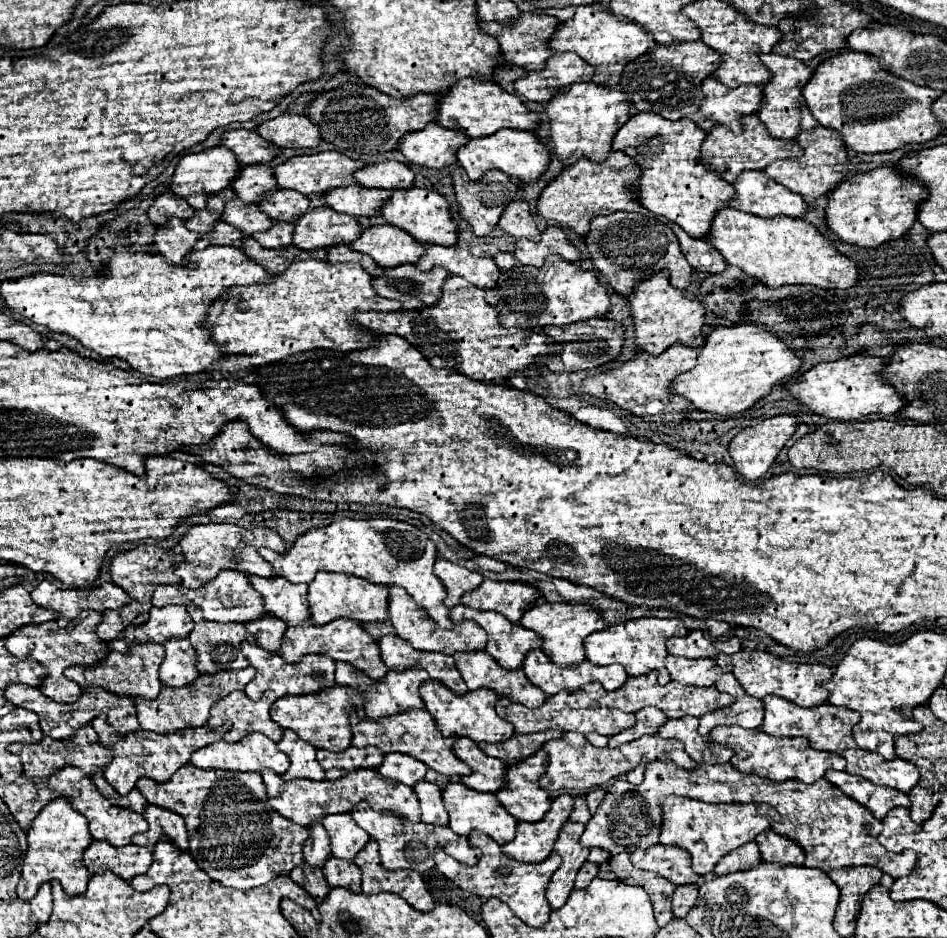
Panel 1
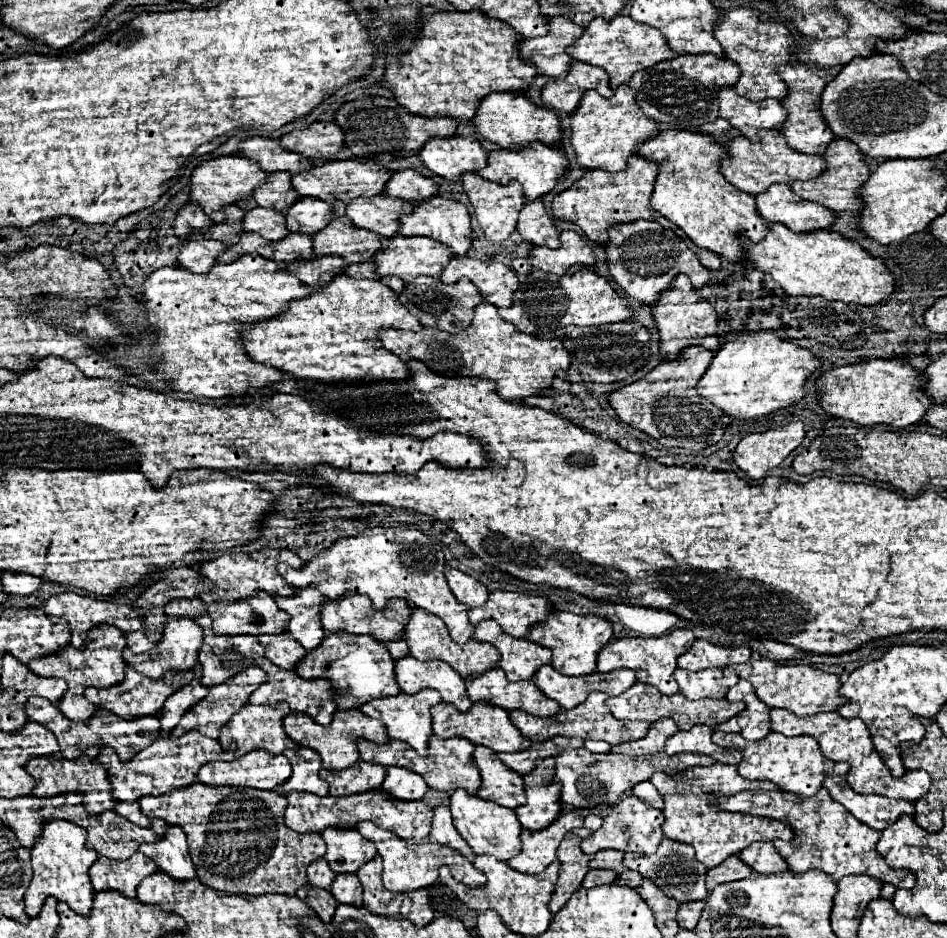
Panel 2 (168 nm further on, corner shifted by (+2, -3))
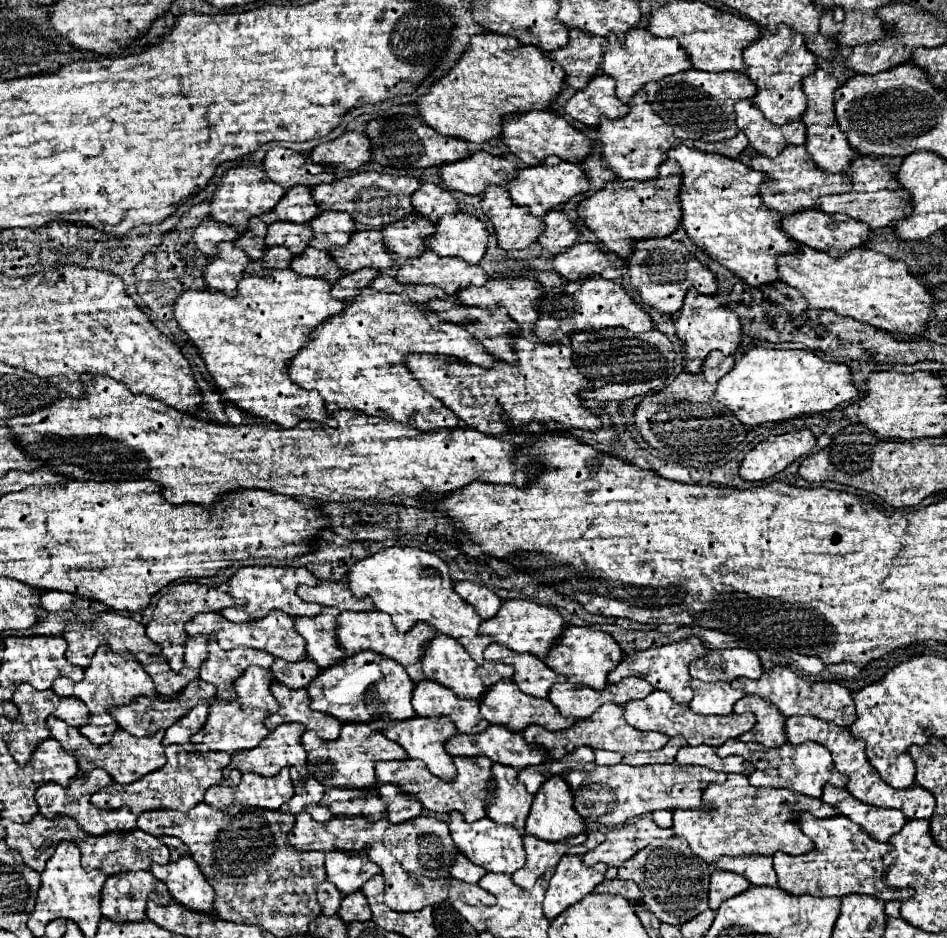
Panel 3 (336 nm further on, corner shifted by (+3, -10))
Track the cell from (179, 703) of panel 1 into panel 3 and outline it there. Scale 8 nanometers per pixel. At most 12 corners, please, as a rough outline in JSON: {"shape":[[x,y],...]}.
{"shape":[[248,668],[236,698],[214,702],[192,742],[228,754],[254,748],[278,710],[272,670]]}

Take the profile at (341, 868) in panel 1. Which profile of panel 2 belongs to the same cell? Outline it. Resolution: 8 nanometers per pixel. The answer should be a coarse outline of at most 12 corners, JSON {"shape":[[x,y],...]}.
{"shape":[[353,873],[337,875],[331,893],[339,903],[363,905],[363,887]]}

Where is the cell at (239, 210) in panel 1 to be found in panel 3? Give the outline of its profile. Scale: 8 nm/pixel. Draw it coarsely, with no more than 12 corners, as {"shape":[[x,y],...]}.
{"shape":[[276,220],[264,242],[302,254],[312,238],[310,226]]}

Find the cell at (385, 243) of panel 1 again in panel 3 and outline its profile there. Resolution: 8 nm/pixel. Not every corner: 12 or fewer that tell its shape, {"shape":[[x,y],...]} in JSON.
{"shape":[[432,250],[408,258],[400,284],[434,284],[446,294],[484,286],[486,272]]}

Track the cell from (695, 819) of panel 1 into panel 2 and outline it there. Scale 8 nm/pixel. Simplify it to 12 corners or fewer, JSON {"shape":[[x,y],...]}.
{"shape":[[735,765],[695,766],[650,782],[665,799],[665,837],[693,845],[707,869],[753,841],[791,841],[777,819],[721,811],[769,781]]}

